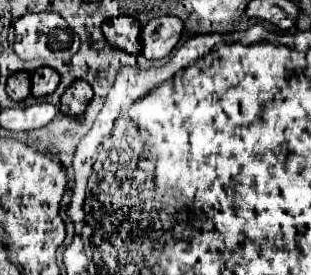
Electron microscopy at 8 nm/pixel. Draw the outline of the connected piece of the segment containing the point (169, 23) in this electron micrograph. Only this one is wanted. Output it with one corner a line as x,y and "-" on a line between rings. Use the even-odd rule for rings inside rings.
177,16
153,18
141,30
141,52
147,60
165,58
179,42
183,30
183,22

